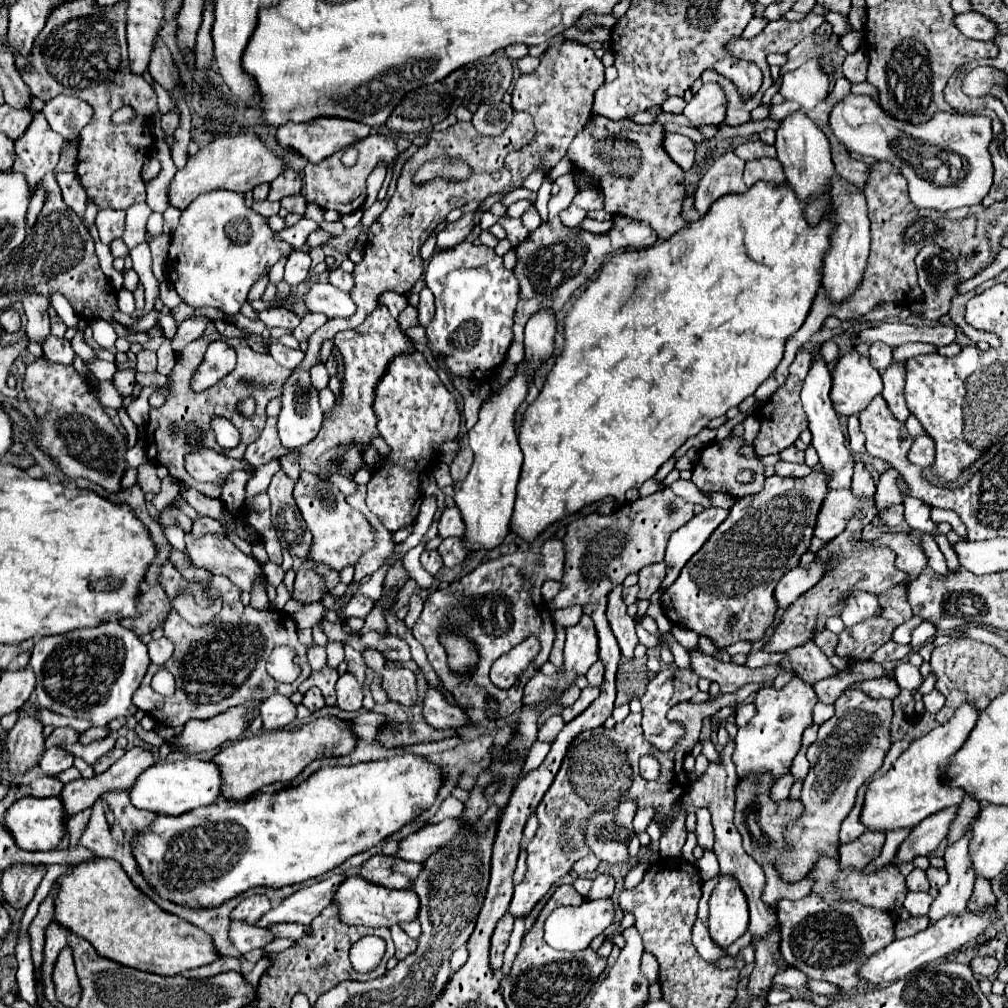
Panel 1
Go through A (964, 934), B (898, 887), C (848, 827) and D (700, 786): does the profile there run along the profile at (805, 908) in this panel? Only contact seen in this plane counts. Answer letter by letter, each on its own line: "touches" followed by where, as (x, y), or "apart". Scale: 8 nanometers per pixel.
A: touches (869, 957)
B: touches (850, 900)
C: apart
D: touches (776, 915)

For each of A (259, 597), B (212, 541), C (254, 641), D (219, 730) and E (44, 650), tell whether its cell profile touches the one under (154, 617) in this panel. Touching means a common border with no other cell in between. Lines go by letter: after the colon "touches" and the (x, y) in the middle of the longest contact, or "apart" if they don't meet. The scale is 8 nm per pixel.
A: apart
B: apart
C: touches (166, 615)
D: apart
E: touches (126, 627)

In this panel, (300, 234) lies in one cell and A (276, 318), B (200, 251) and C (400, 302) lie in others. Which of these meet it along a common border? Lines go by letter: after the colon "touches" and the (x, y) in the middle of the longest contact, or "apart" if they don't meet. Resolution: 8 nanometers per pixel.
A: apart
B: touches (283, 240)
C: apart

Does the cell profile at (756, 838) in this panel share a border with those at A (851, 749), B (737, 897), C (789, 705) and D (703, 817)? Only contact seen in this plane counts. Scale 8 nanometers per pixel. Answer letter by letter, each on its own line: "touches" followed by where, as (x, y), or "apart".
A: touches (785, 829)
B: apart
C: touches (759, 778)
D: apart

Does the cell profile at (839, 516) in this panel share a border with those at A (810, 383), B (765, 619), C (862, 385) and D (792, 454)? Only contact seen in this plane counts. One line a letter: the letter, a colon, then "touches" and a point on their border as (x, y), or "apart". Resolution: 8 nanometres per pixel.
A: touches (841, 488)
B: touches (818, 512)
C: apart
D: apart

